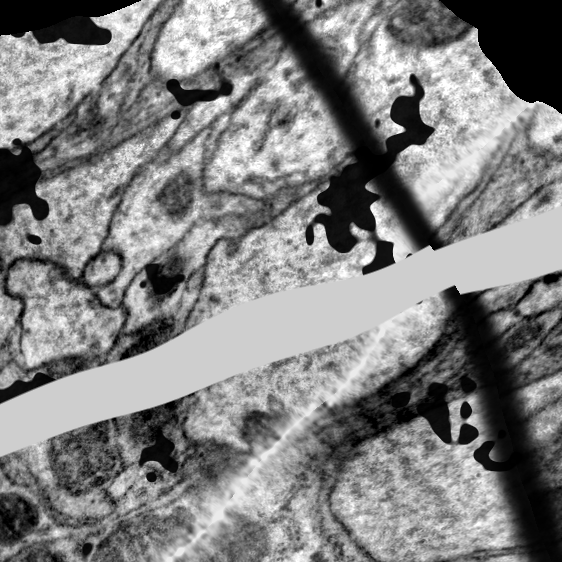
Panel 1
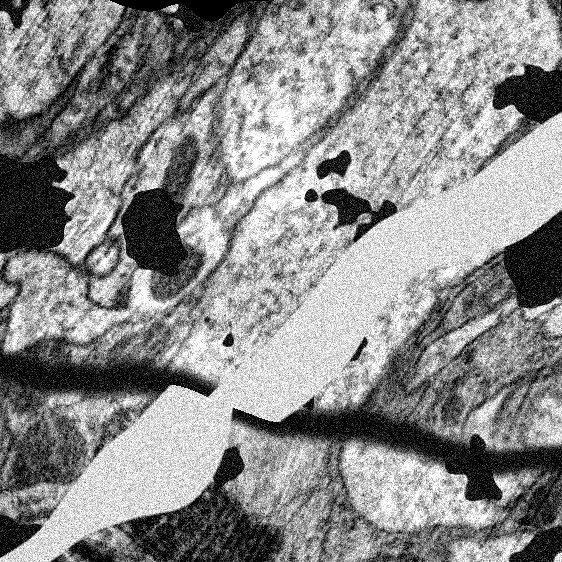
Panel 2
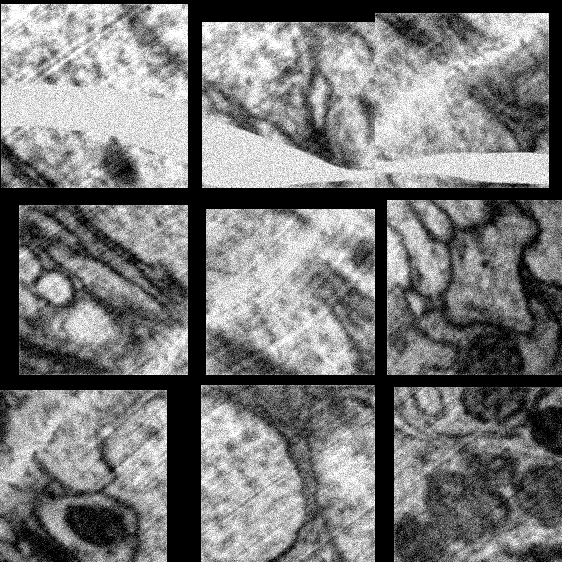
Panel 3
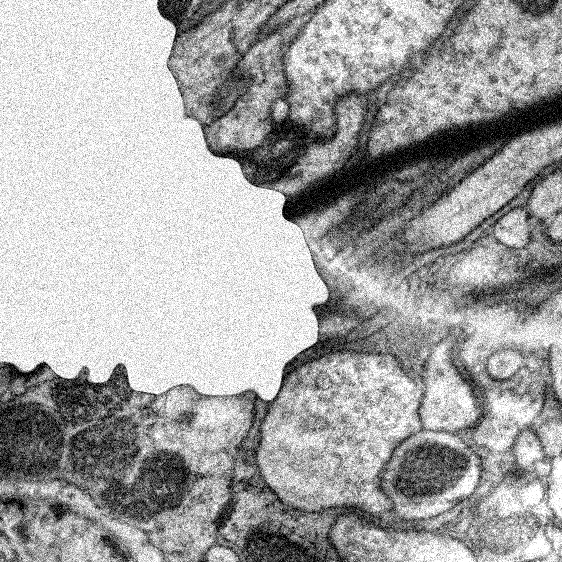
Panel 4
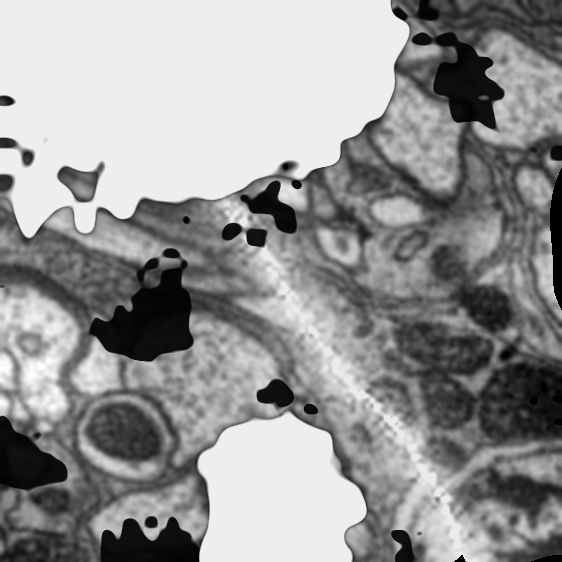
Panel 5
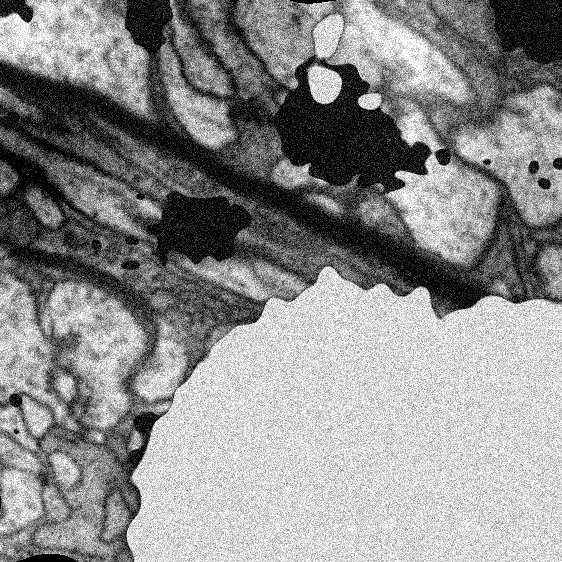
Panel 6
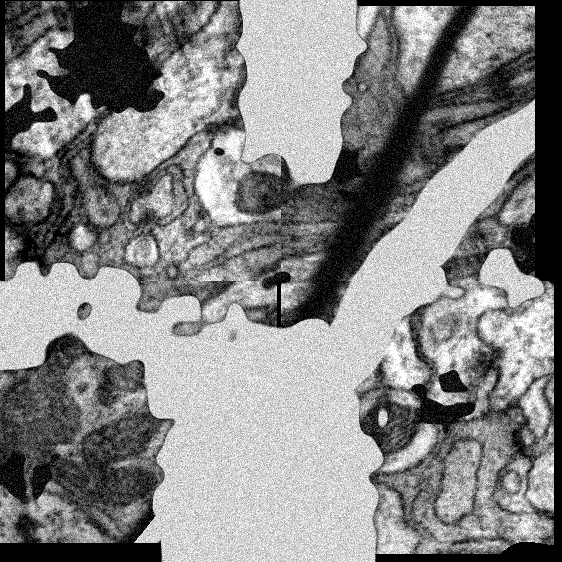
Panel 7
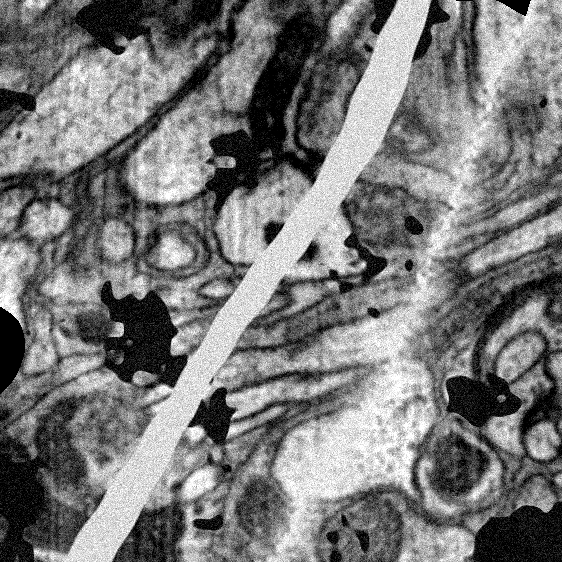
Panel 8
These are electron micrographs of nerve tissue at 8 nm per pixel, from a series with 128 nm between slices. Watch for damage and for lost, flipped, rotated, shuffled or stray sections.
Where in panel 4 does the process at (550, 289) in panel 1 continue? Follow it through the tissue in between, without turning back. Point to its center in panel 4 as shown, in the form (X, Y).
(554, 195)

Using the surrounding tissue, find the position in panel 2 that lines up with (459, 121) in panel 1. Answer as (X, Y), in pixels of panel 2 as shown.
(488, 89)

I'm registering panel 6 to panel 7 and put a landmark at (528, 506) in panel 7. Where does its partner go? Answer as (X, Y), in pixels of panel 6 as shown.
(45, 520)

